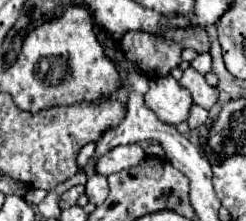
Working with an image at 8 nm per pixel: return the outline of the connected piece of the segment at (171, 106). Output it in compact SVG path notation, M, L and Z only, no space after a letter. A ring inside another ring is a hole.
M172 75L150 79L150 89L144 95L144 103L168 125L178 125L188 119L192 107L192 95Z

